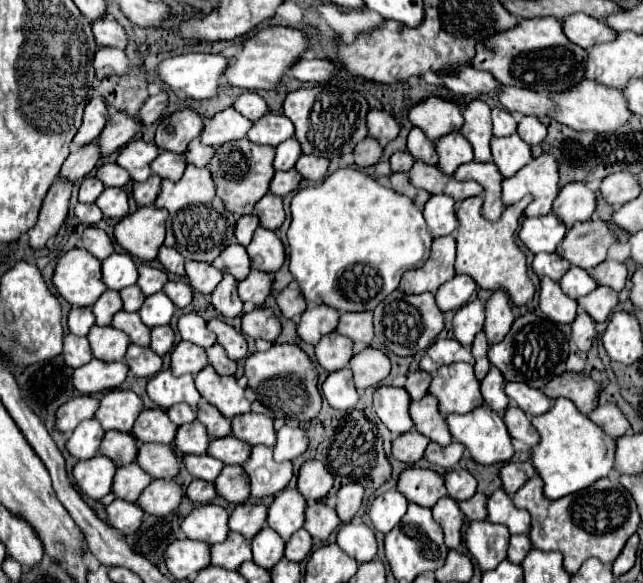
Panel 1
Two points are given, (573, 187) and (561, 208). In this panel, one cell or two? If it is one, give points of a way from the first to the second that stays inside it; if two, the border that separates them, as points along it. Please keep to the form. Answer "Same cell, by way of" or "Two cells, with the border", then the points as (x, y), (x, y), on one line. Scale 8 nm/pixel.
Same cell, by way of (569, 199)

